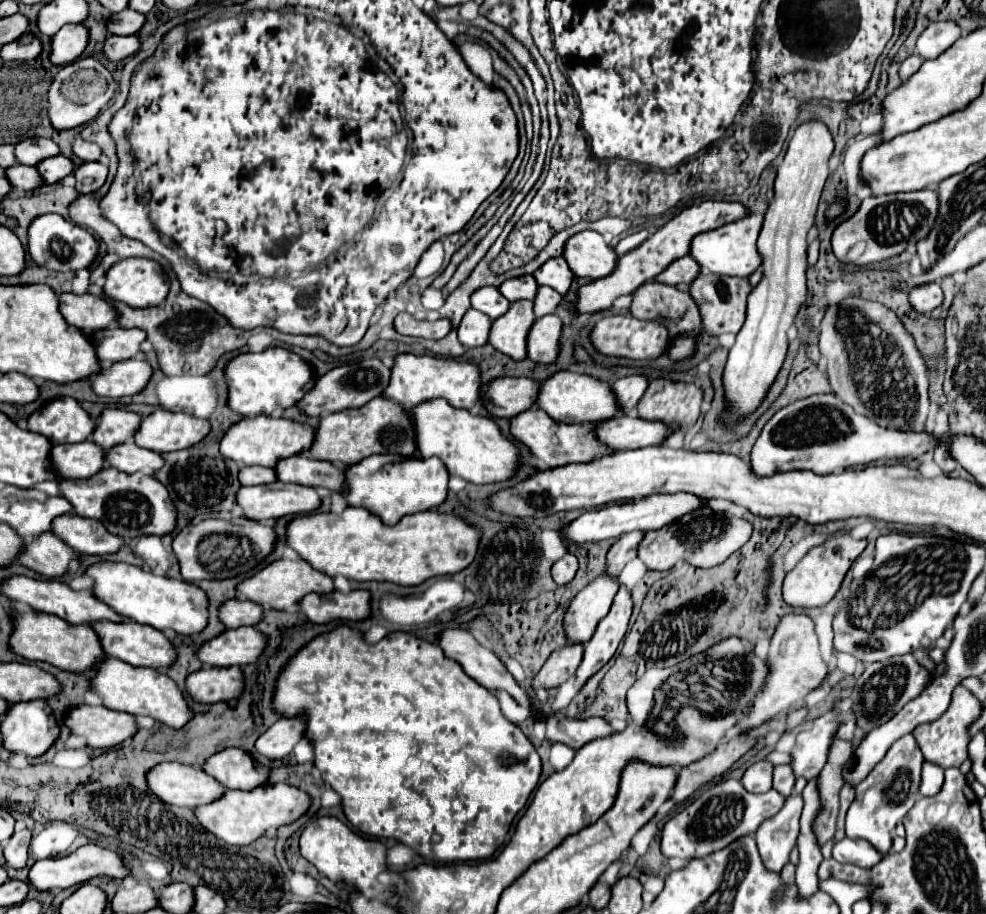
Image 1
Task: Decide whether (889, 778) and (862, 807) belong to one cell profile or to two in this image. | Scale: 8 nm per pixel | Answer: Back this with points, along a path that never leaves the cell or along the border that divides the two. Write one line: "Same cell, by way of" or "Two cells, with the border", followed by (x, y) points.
Same cell, by way of (874, 796)

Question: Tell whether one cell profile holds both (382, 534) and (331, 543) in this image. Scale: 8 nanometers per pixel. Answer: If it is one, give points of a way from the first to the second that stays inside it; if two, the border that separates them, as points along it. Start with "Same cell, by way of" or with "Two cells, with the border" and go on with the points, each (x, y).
Same cell, by way of (334, 533)

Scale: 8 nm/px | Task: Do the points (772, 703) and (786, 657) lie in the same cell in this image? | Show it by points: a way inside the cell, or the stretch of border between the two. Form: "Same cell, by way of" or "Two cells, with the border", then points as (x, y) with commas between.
Same cell, by way of (779, 680)

